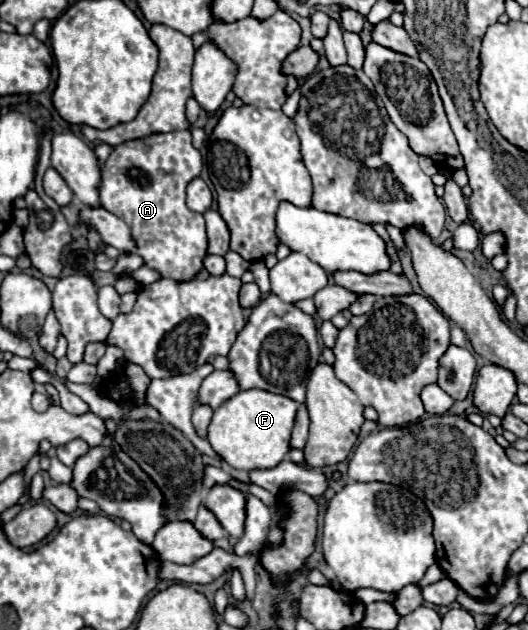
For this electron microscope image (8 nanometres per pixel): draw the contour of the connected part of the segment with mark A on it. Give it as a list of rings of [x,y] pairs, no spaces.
[[[167,132],[167,134],[151,134],[147,138],[129,140],[115,146],[101,170],[101,186],[99,186],[99,202],[105,210],[119,216],[129,228],[131,238],[135,242],[135,254],[139,254],[147,268],[157,270],[163,278],[173,278],[175,282],[191,282],[201,270],[203,260],[207,256],[209,242],[205,238],[205,218],[187,208],[185,188],[187,184],[201,174],[203,160],[199,150],[191,144],[191,132]]]

